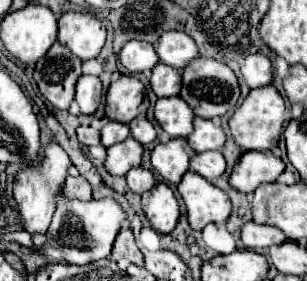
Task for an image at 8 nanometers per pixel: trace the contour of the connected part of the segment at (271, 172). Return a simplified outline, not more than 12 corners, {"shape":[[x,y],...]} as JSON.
{"shape":[[246,152],[232,188],[248,194],[276,182],[284,162],[272,152]]}

